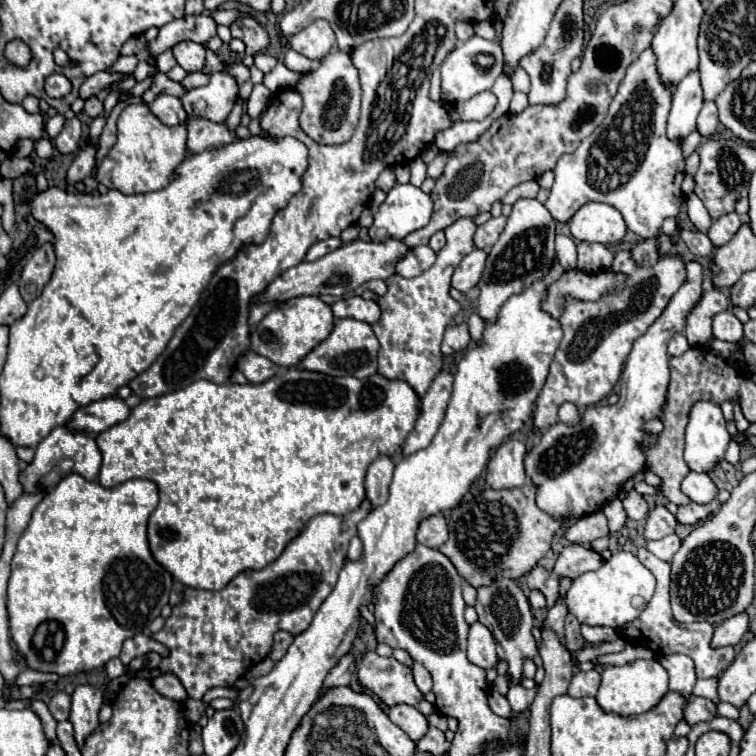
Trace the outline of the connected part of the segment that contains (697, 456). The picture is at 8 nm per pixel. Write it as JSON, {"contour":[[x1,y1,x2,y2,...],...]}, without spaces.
{"contour":[[711,401,693,405,685,439,685,463,695,473,713,473,729,445,729,431,721,407]]}

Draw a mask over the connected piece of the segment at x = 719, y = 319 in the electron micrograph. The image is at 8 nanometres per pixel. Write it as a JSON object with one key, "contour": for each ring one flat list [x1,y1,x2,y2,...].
{"contour":[[723,311,719,313,715,319,713,319,713,335,721,341,741,341,745,335,743,335,743,323,729,311]]}

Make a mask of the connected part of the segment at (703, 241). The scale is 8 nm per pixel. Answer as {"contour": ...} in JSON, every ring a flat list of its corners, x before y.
{"contour":[[683,229,681,231,681,239,687,243,689,251,693,255,699,255,699,257,709,257,713,253,713,245,709,241,709,237,701,231,689,231,689,229]]}

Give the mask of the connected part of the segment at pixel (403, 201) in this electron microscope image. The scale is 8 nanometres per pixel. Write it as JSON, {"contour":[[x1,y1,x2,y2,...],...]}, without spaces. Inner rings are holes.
{"contour":[[395,183,395,187,387,193,387,199,381,203,379,211,375,213,375,221,369,227,369,237,371,237,371,241,385,241,389,237,403,239,411,231,425,227,431,219,431,213,433,213,433,201,427,193,423,193,419,187,415,187,411,183,407,183,407,185]]}

